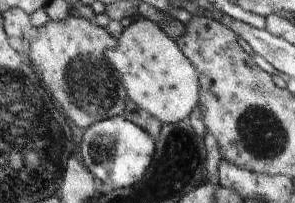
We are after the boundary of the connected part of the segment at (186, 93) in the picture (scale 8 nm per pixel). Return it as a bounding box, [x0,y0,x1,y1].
[107,17,200,124]

